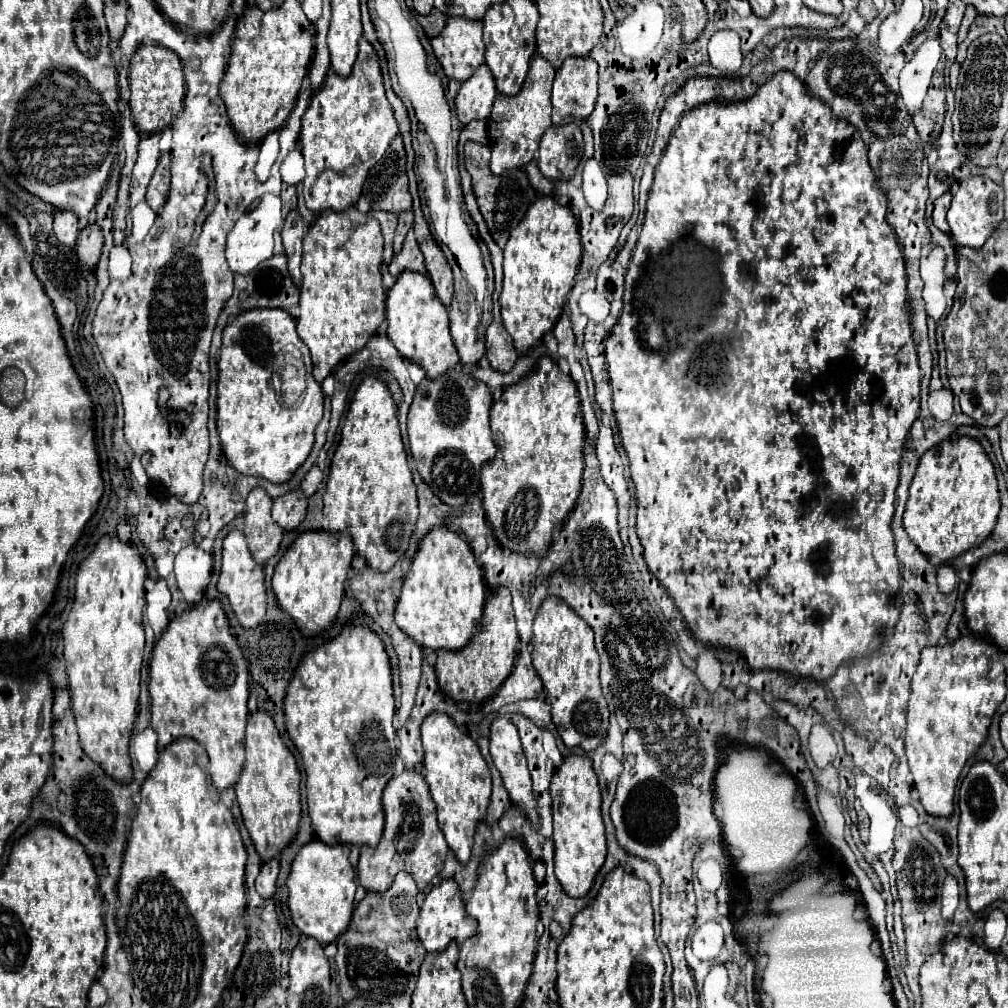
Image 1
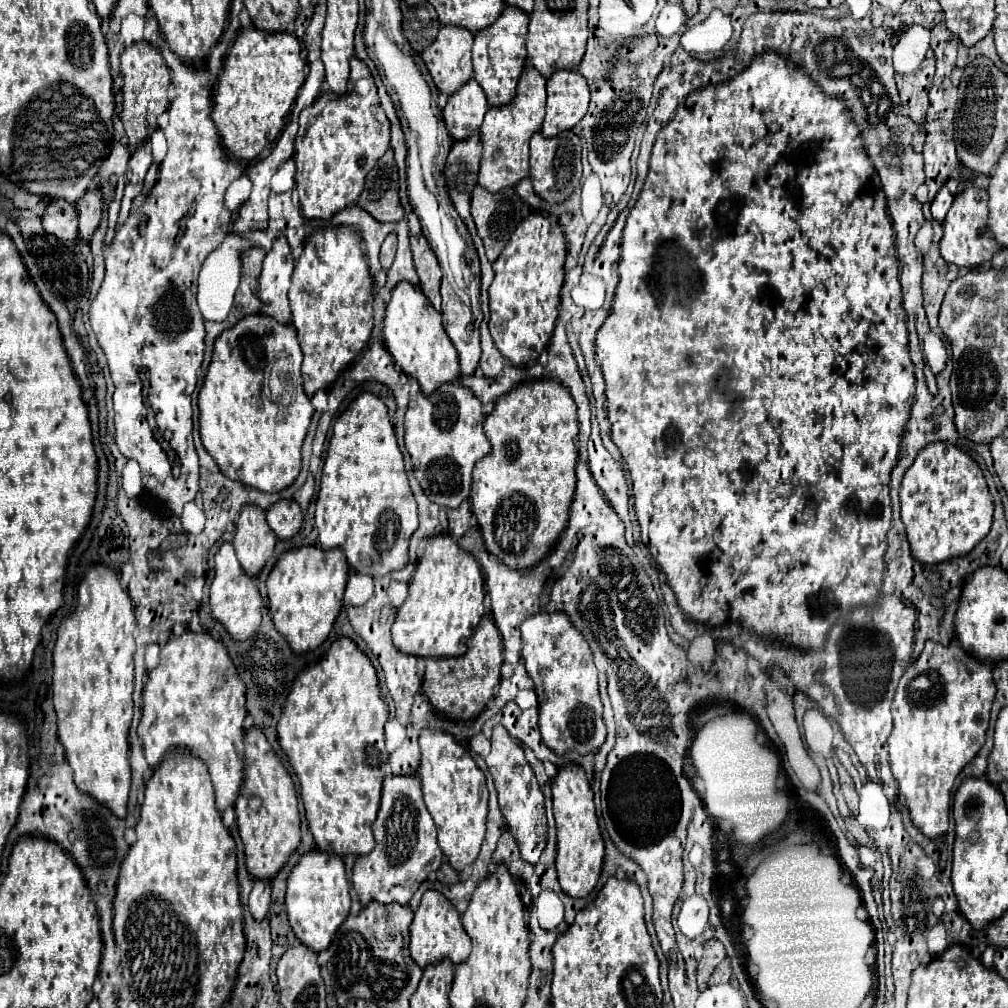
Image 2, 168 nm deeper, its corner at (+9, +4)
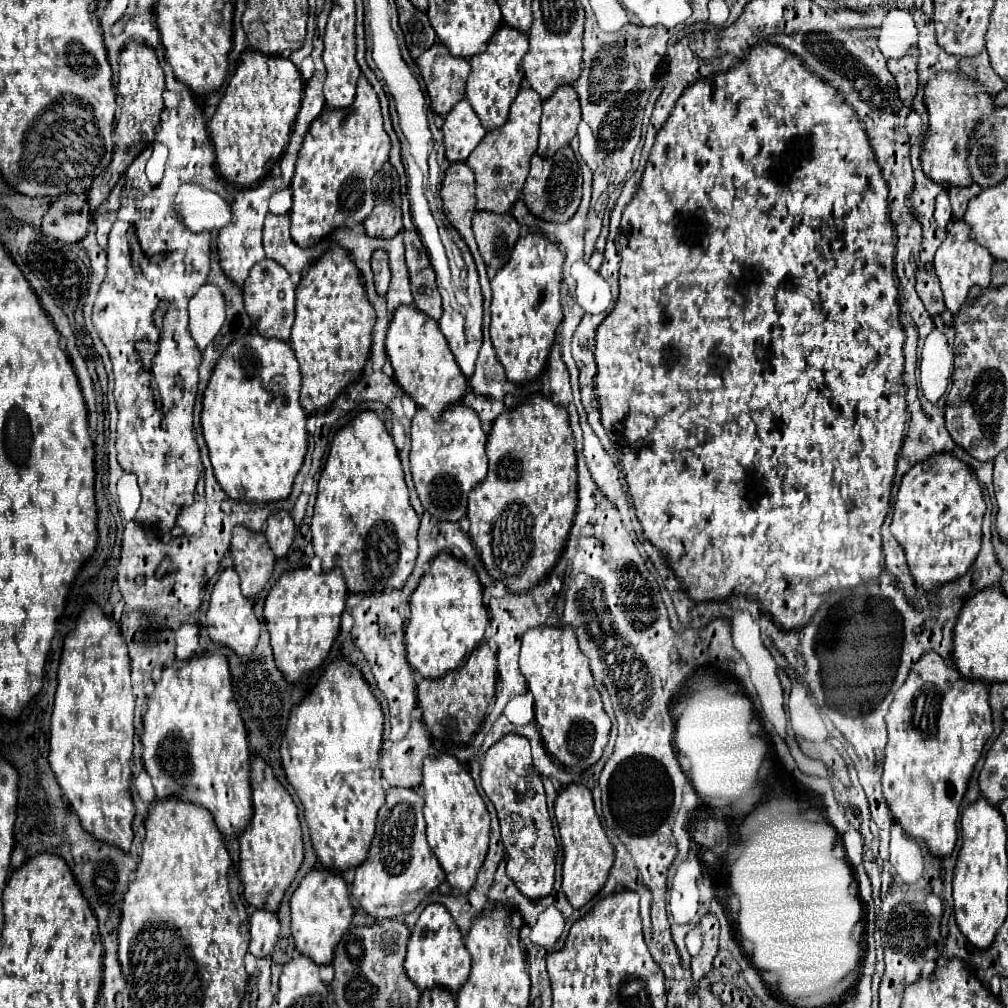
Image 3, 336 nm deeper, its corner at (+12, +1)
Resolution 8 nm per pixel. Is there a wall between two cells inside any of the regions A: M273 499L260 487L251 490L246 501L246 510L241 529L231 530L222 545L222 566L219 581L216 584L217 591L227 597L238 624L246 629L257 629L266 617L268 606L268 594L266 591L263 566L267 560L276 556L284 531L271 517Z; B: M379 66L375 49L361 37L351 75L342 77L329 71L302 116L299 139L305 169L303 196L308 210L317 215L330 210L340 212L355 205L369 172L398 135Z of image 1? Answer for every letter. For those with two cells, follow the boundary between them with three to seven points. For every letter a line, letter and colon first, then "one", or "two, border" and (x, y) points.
A: two, border (241, 529), (249, 555), (262, 566)
B: one

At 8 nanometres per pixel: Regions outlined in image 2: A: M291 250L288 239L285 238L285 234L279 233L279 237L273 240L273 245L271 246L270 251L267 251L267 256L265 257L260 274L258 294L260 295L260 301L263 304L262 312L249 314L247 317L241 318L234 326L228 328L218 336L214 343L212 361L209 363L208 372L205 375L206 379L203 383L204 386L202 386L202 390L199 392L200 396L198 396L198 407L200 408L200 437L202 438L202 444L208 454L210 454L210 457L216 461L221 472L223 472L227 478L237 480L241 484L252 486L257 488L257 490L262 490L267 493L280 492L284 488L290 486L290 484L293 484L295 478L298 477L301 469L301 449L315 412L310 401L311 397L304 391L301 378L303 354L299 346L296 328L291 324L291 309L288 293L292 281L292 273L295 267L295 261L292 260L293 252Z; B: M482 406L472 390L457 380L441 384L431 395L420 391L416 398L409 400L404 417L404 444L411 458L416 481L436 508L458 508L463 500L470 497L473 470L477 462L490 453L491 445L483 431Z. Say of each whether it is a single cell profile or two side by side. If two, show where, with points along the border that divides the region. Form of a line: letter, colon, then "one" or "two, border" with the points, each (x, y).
A: two, border (262, 312), (280, 322), (290, 323)
B: one

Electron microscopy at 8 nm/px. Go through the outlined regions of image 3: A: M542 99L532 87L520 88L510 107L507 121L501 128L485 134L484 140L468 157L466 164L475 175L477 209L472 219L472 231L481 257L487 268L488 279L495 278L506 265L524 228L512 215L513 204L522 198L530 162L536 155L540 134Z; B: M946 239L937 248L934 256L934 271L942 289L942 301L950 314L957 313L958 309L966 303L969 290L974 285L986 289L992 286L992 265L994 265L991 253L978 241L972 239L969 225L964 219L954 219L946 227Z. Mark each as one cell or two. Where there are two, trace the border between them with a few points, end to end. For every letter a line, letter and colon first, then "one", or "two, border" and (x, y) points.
A: two, border (478, 211), (497, 213), (510, 211)
B: one

